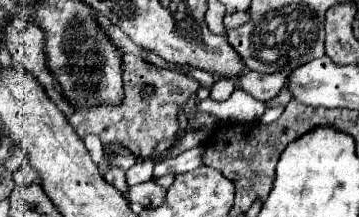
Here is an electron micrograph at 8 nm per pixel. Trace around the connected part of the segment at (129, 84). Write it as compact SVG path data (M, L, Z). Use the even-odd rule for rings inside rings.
M123 55L121 71L123 71L125 99L121 99L117 107L107 103L97 107L85 105L81 113L75 113L69 117L69 123L81 139L93 133L101 137L103 145L109 145L111 141L119 141L125 147L129 147L133 155L147 159L161 141L171 139L177 133L179 129L177 115L183 111L185 103L195 95L195 91L199 89L199 83L195 83L195 79L187 77L185 73L181 75L179 69L161 69L155 65L147 65L141 57L135 57L135 55ZM145 83L151 83L157 87L155 97L151 97L149 101L143 101L139 97L139 87Z

